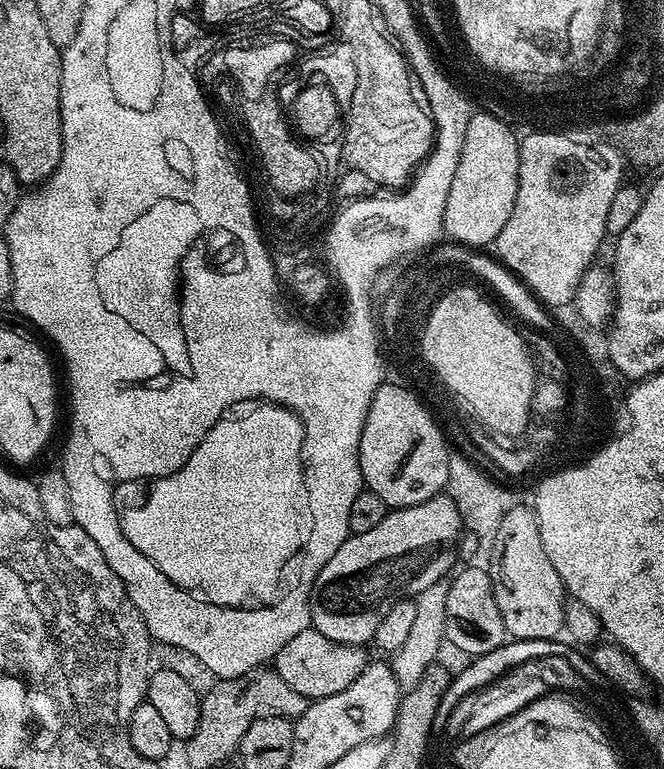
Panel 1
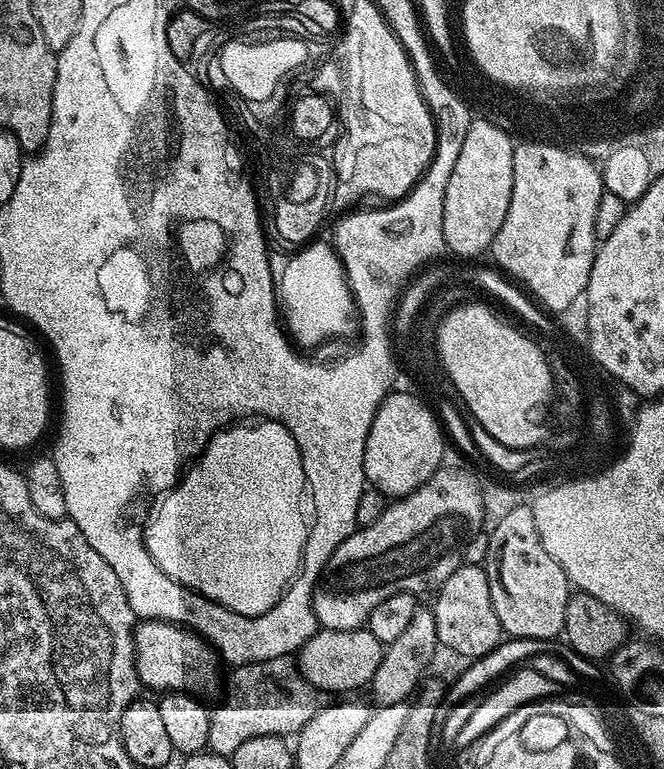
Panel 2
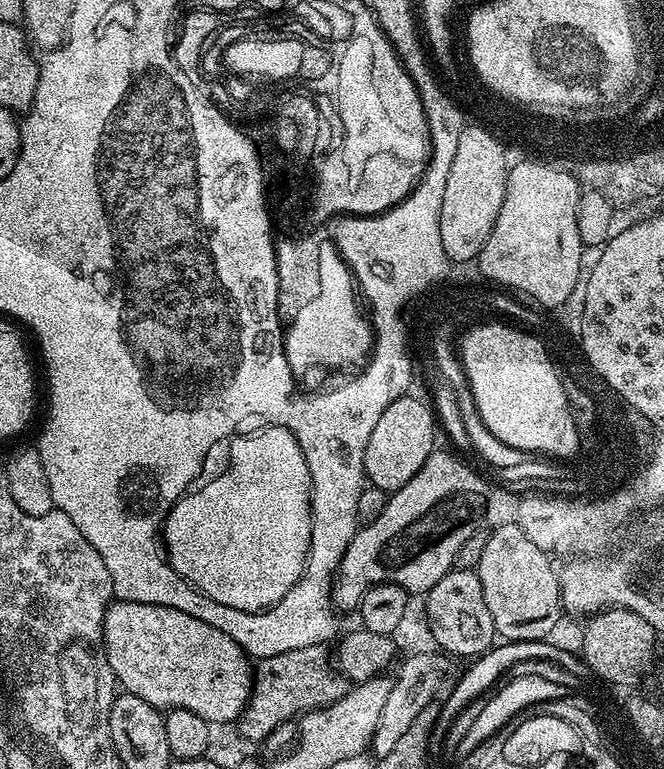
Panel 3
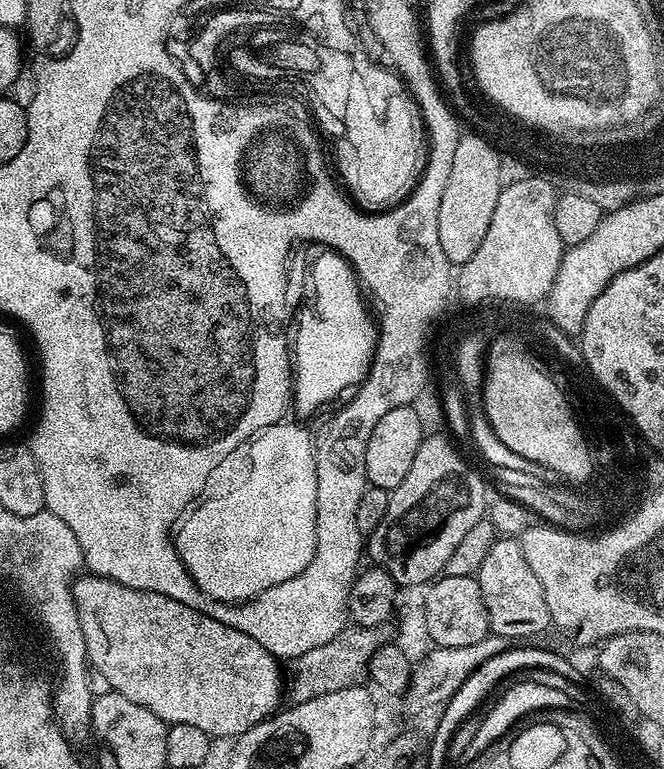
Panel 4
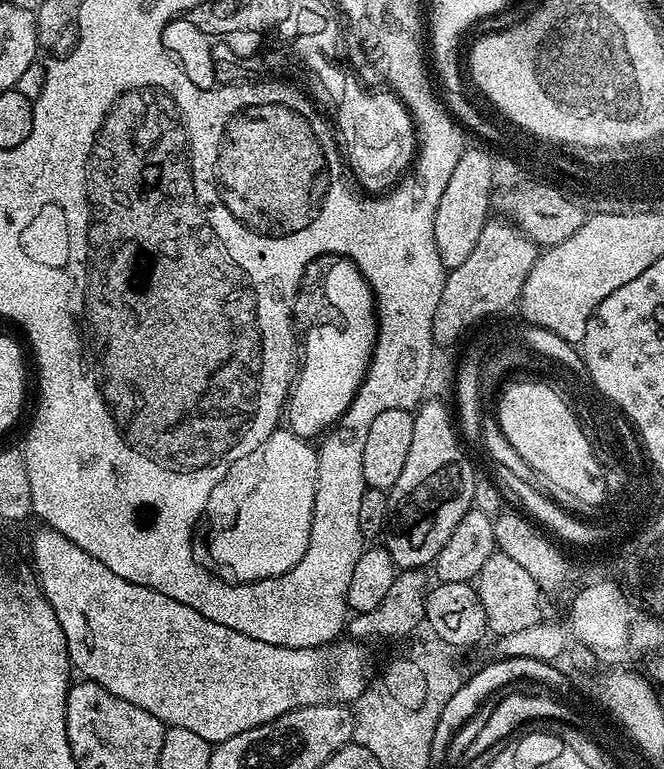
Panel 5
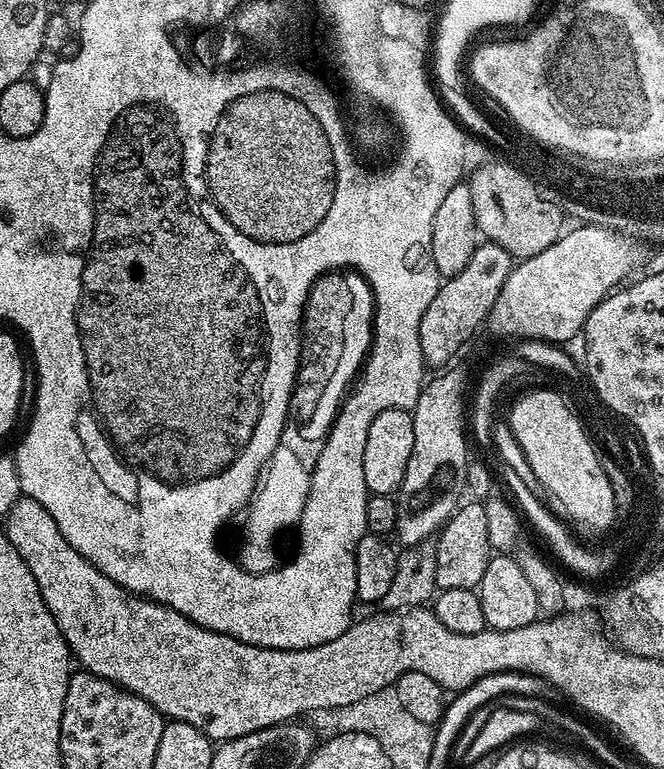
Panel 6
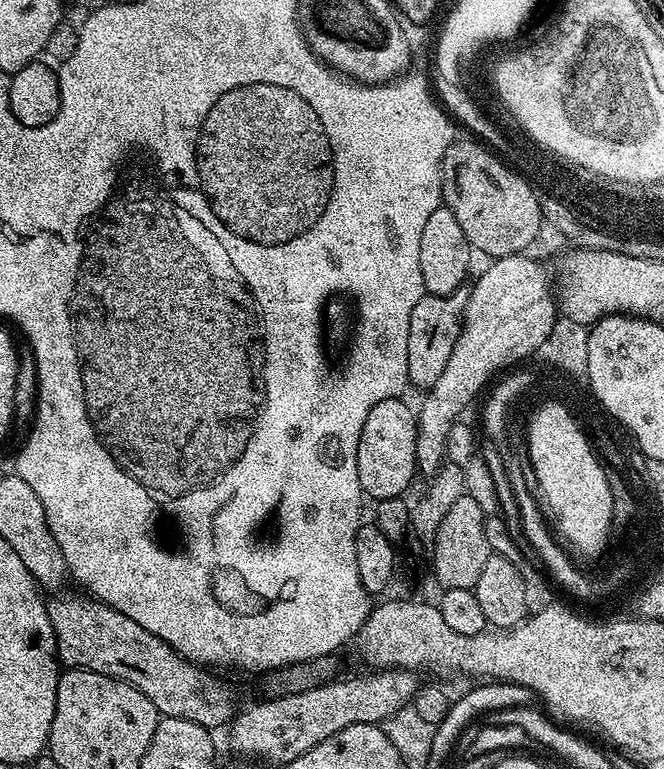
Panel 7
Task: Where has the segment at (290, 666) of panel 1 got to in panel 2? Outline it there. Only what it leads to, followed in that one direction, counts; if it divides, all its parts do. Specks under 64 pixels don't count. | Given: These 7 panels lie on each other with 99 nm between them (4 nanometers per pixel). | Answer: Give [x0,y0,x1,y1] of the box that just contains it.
[298,627,385,694]

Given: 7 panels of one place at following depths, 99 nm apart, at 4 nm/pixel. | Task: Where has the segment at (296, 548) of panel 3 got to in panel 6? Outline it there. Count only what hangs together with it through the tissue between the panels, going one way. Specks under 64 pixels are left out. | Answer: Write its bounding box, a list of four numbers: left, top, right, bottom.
[238,446,311,574]

